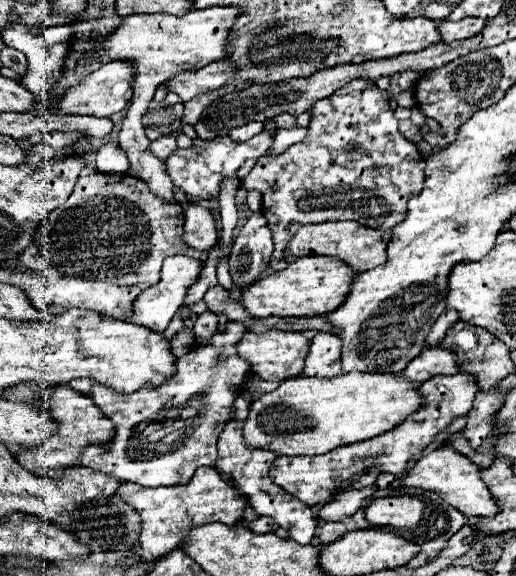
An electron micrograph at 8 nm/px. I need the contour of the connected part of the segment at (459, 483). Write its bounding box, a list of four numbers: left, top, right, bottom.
[404,446,500,518]

